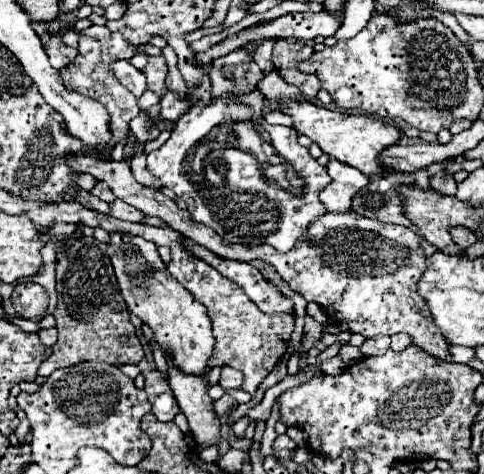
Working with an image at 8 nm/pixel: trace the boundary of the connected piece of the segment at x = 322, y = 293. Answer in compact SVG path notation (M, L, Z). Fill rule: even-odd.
M74 154L68 158L68 166L74 172L92 174L96 180L106 182L116 198L142 210L146 216L162 218L170 228L212 250L216 256L238 262L252 262L256 258L270 262L294 292L302 294L308 302L318 302L330 322L348 324L350 332L358 332L366 338L406 332L412 336L414 344L426 350L430 356L452 362L448 354L448 342L444 340L440 328L434 324L432 314L416 288L426 268L426 254L420 246L420 236L414 230L398 224L370 220L356 212L336 212L316 218L298 238L296 246L284 254L264 244L224 244L224 238L220 234L212 232L212 228L204 224L194 222L186 210L180 210L174 204L174 200L154 188L138 184L126 160L114 162L86 154Z

